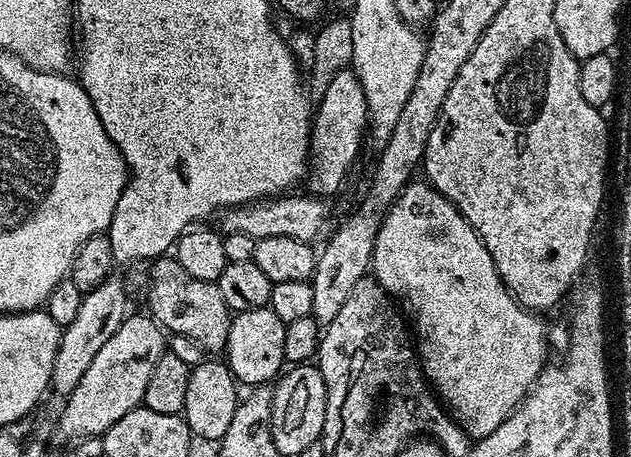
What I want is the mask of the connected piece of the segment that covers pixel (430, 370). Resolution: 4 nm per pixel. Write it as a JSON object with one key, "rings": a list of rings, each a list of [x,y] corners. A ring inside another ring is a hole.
{"rings":[[[423,179],[412,180],[391,205],[391,209],[383,220],[383,225],[379,228],[379,234],[375,240],[370,272],[375,280],[381,283],[381,287],[385,287],[387,294],[401,306],[402,312],[417,338],[417,356],[419,364],[423,367],[423,376],[427,378],[440,402],[449,410],[453,420],[472,439],[493,435],[493,431],[497,431],[497,427],[501,427],[501,423],[505,423],[505,419],[509,419],[511,413],[525,400],[527,393],[535,385],[535,380],[548,364],[547,329],[543,326],[544,318],[515,302],[515,296],[503,286],[503,280],[497,275],[497,267],[493,263],[485,243],[481,243],[477,231],[473,231],[471,224],[464,219],[461,211],[457,211],[457,207],[449,199],[442,197],[437,190],[431,188]]]}

